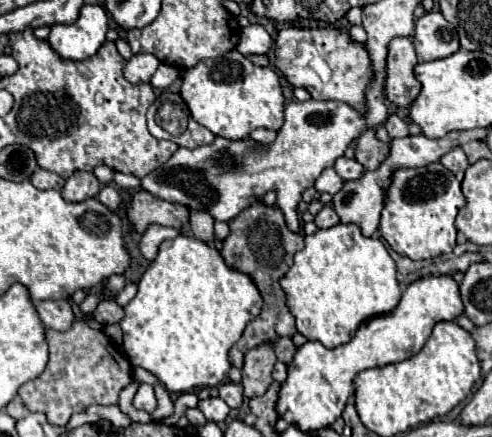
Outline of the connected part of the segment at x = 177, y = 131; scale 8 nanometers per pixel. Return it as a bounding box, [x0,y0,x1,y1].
[146,90,215,148]

